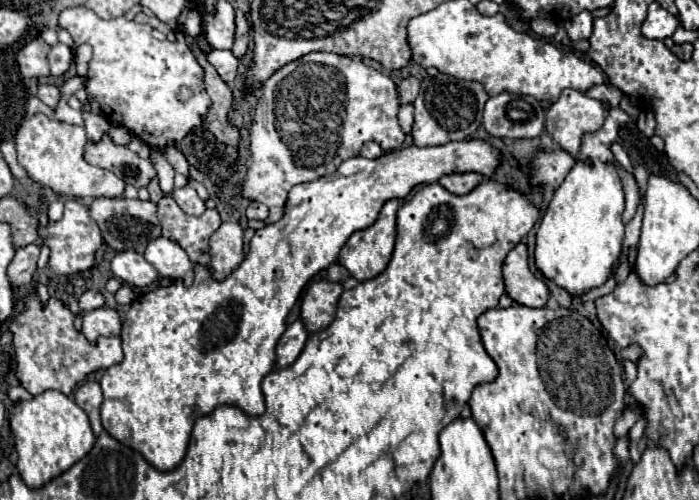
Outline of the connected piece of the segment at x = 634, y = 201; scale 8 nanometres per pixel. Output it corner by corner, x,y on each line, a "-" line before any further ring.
621,166
619,168
619,174
623,176
623,186
625,186
625,212
623,212
623,222
627,224
635,210
637,210
637,204
639,204
639,188
637,188
637,182
633,178
633,174
627,174

